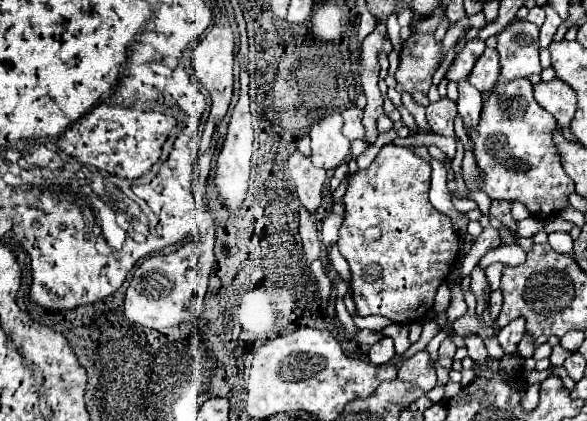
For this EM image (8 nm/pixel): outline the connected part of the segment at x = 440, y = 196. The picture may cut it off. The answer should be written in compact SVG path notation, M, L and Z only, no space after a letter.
M414 147L414 153L426 161L430 161L432 167L432 183L430 183L430 203L444 215L448 215L454 221L454 229L460 237L466 235L466 223L468 219L452 205L450 191L446 187L446 165L442 165L438 159L432 159L426 151L426 147Z

